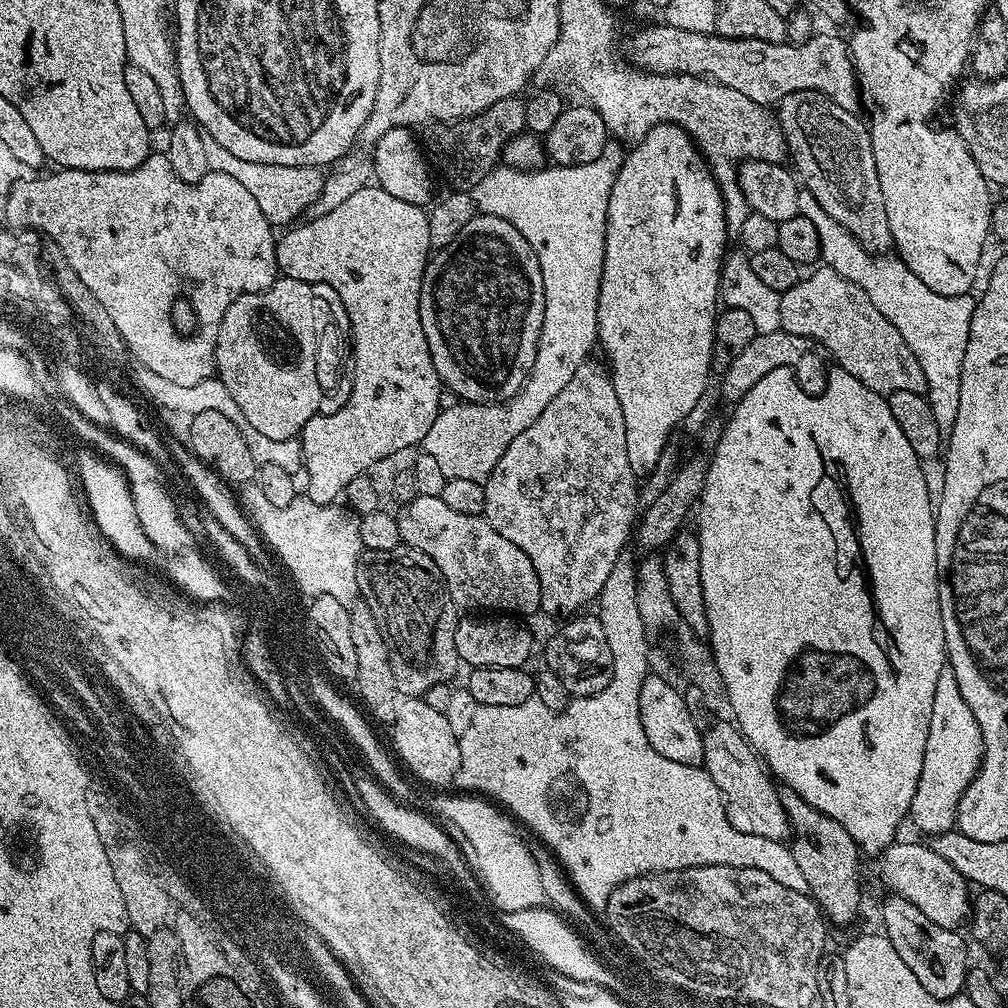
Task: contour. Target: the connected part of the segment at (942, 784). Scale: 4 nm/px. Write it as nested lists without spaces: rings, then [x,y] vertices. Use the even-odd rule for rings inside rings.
[[[946,670],[938,678],[938,690],[934,690],[934,710],[930,714],[926,754],[912,799],[910,820],[927,834],[953,831],[960,799],[976,777],[983,758],[984,739],[978,722],[959,692],[954,672]]]

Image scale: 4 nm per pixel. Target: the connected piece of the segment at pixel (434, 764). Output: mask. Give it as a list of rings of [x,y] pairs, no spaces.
[[[409,697],[401,701],[392,729],[394,746],[417,781],[434,786],[453,783],[461,764],[461,746],[445,713],[432,708],[424,698]]]

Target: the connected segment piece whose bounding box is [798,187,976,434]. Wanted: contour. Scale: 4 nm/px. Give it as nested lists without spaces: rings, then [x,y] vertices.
[[[801,187],[798,194],[798,213],[810,218],[818,230],[820,260],[833,268],[842,278],[854,282],[874,302],[878,314],[882,314],[902,334],[904,345],[914,354],[922,374],[930,410],[934,410],[941,433],[952,431],[952,423],[958,414],[958,398],[962,390],[962,358],[966,358],[966,342],[970,338],[970,320],[974,318],[976,300],[971,295],[947,296],[930,290],[913,268],[905,261],[888,254],[867,252],[848,231],[822,206],[810,190]]]

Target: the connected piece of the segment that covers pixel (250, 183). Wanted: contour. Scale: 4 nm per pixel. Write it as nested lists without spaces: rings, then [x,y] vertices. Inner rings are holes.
[[[223,150],[209,151],[208,156],[211,171],[230,174],[230,178],[235,178],[241,186],[246,186],[246,190],[254,194],[262,214],[266,214],[266,218],[273,226],[295,225],[307,213],[310,205],[318,202],[326,181],[325,173],[320,168],[242,162],[242,158],[234,158],[234,154]]]

